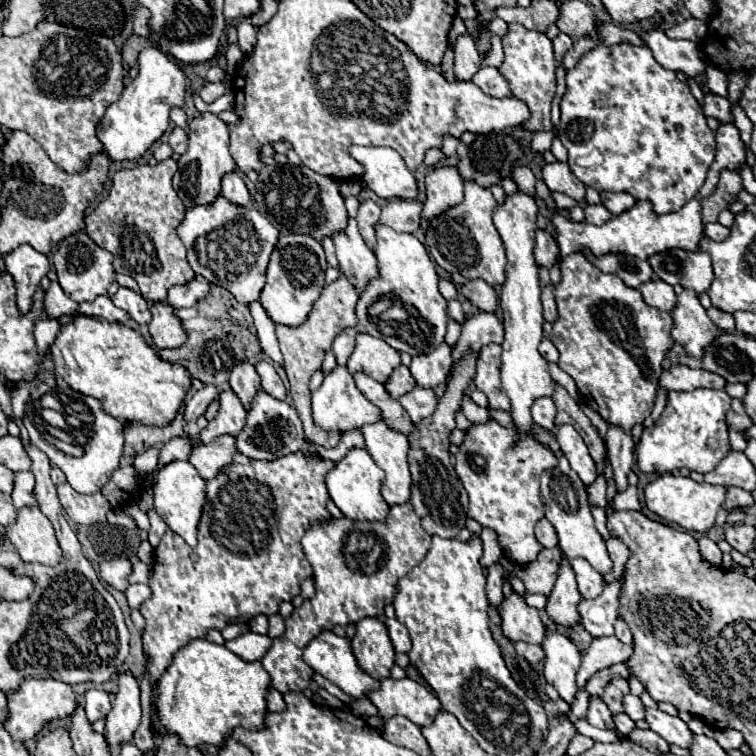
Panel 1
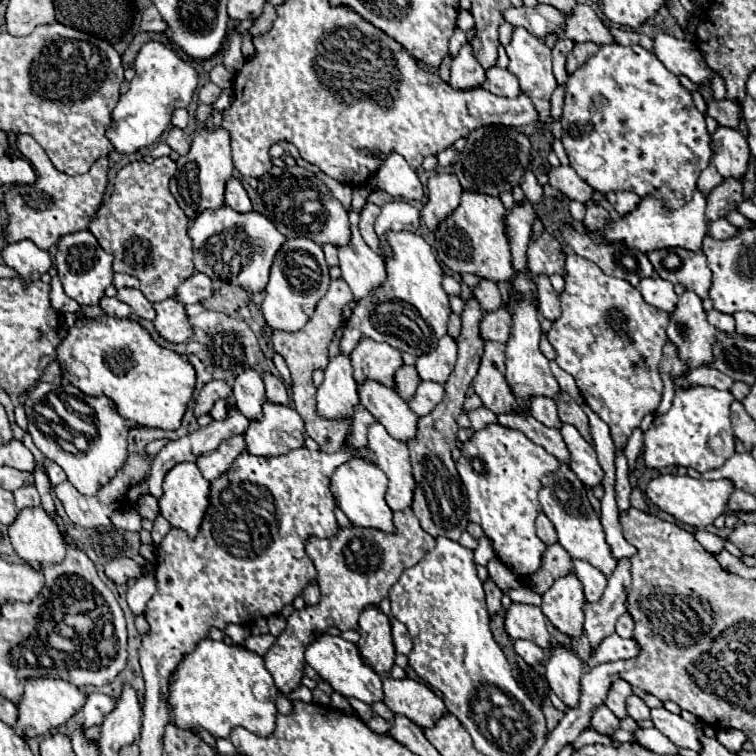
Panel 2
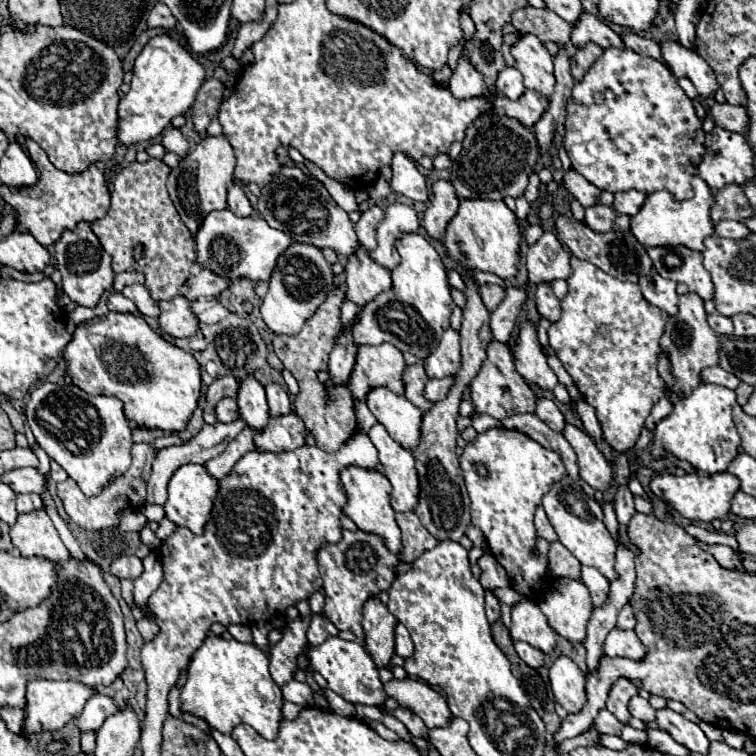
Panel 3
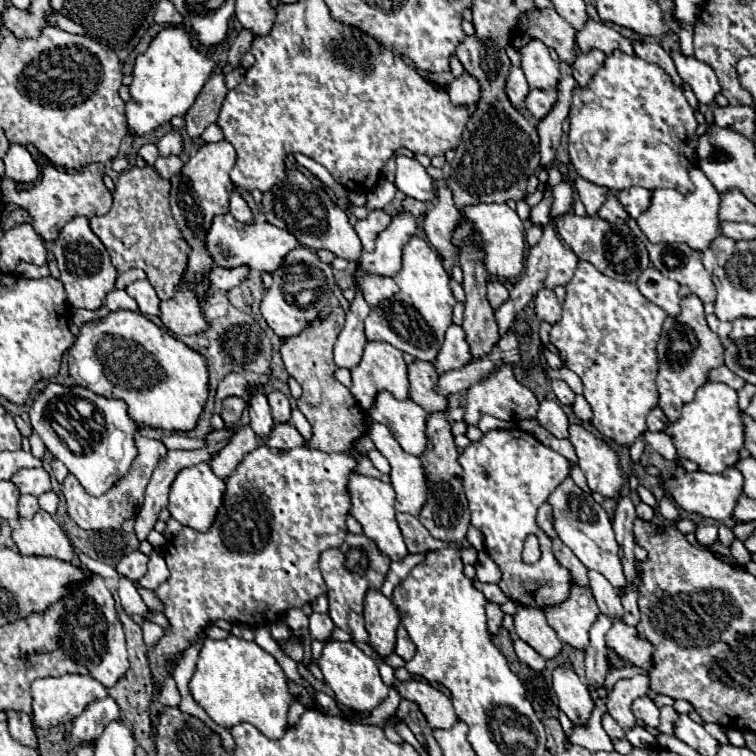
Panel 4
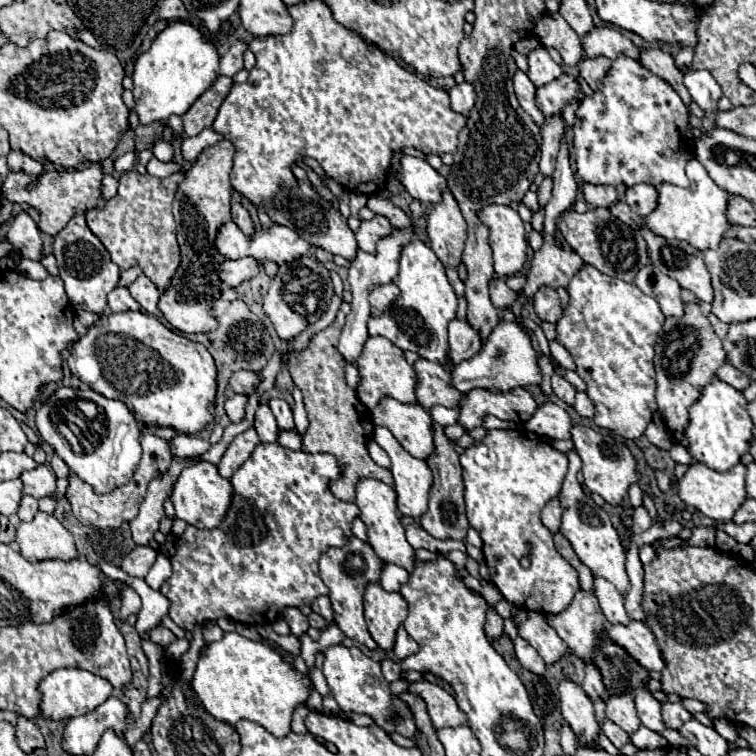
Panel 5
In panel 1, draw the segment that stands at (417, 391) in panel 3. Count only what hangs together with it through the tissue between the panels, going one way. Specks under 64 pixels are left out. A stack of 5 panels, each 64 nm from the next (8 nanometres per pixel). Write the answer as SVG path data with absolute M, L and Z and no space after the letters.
M406 366L396 368L390 376L390 380L386 382L386 388L388 388L390 396L398 396L398 398L412 392L414 386L416 386L416 380L414 380L414 376L410 374L410 370Z

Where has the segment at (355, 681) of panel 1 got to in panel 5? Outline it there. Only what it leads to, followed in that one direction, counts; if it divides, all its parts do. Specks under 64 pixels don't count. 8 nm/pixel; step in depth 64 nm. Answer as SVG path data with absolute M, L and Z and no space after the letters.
M342 644L330 646L324 652L324 676L330 686L330 694L338 702L338 706L344 712L358 712L366 714L374 720L378 728L382 728L388 736L390 734L400 734L404 738L416 738L416 724L414 724L414 714L406 702L400 700L400 696L394 696L390 692L388 682L382 676L380 664L368 658L362 650L358 648L346 648Z

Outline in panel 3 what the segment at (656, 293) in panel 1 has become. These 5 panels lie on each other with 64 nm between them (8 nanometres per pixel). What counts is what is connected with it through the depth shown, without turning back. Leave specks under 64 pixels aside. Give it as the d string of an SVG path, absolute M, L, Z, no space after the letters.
M650 272L638 280L638 286L642 290L642 296L658 306L660 310L674 314L678 312L678 294L676 294L676 282L662 278L658 272Z

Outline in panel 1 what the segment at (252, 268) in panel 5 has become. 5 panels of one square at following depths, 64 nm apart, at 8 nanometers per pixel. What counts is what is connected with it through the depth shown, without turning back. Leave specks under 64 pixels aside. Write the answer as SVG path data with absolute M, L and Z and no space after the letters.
M194 278L194 280L190 280L190 282L182 284L182 286L170 288L166 302L174 304L174 308L196 306L198 300L202 300L204 296L208 296L208 288L210 288L210 282L206 278L202 278L202 280Z

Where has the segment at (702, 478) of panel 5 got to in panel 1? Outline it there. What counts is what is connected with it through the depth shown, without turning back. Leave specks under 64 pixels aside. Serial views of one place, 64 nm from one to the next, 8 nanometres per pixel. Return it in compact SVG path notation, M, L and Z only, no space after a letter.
M664 474L646 486L644 496L648 510L652 510L654 514L676 522L688 532L708 532L714 526L714 518L726 500L726 486L714 486L708 482L700 484L692 478Z

